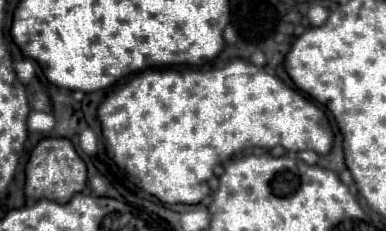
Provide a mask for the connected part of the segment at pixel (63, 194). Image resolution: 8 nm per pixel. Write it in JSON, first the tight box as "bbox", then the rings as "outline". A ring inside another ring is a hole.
{"bbox":[25,139,87,203],"outline":[[[43,139],[33,149],[27,163],[27,183],[25,193],[31,199],[51,199],[57,203],[67,203],[71,197],[85,189],[87,185],[87,165],[77,155],[73,143],[69,139]]]}

